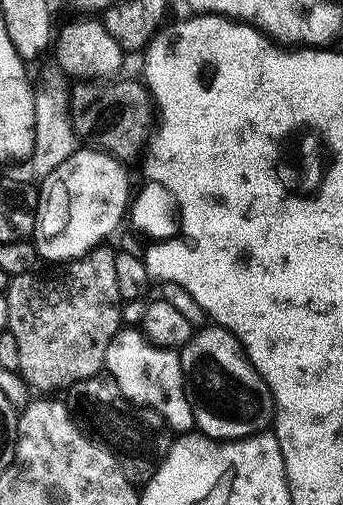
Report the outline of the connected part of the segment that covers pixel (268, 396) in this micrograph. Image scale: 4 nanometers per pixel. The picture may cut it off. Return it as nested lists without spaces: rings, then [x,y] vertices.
[[[206,324],[195,333],[189,346],[182,347],[180,357],[194,424],[201,433],[233,442],[273,427],[276,407],[272,392],[232,332],[222,326]]]

